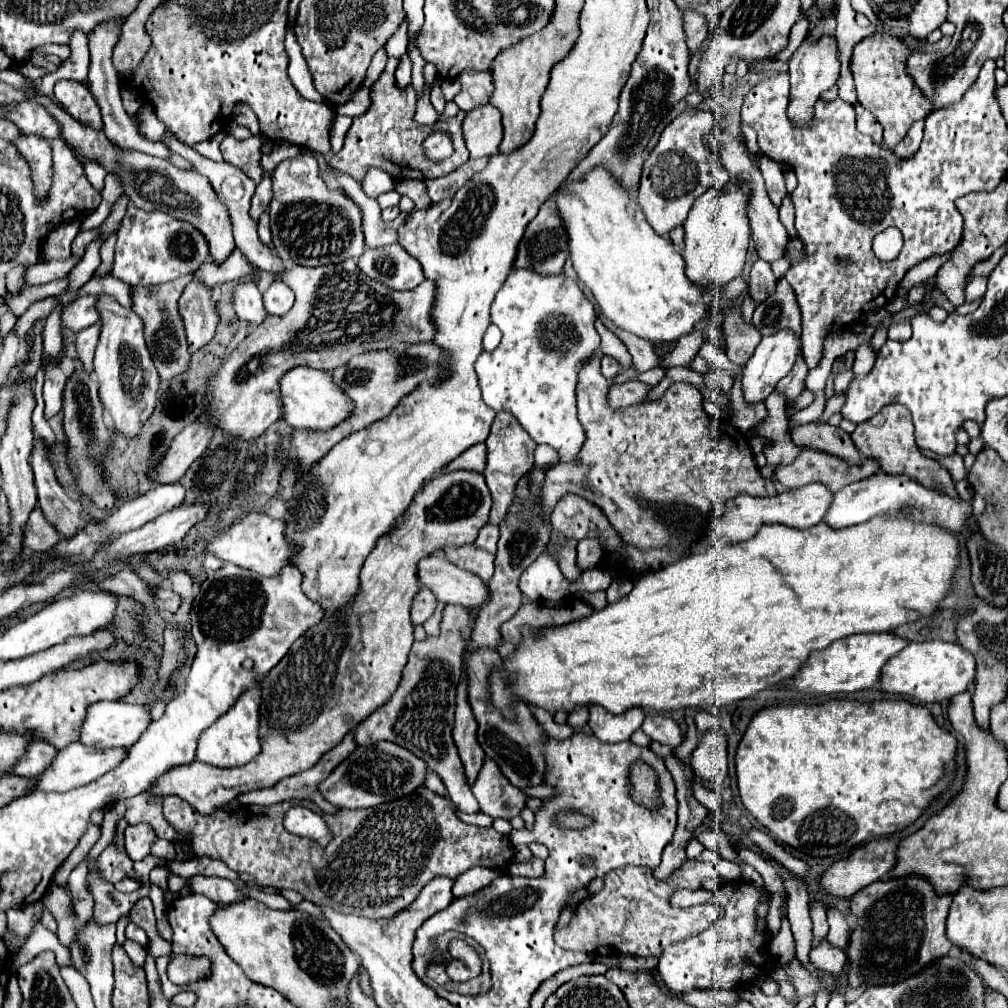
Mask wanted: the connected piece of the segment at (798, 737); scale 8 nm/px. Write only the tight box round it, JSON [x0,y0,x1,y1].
[736,699,956,857]

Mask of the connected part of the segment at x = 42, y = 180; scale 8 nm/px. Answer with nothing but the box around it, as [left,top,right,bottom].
[12,133,52,197]

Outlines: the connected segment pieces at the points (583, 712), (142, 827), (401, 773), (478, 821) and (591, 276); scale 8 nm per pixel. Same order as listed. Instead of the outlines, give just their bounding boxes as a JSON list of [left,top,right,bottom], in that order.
[[568,707,588,729],[124,823,156,861],[320,741,426,809],[458,811,492,827],[558,167,708,345]]

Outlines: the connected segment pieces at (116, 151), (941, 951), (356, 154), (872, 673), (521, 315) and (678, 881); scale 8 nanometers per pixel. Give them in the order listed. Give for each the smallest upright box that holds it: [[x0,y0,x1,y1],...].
[[10,71,234,261],[848,873,952,987],[328,57,468,181],[792,633,910,693],[476,269,600,463],[554,859,718,957]]

